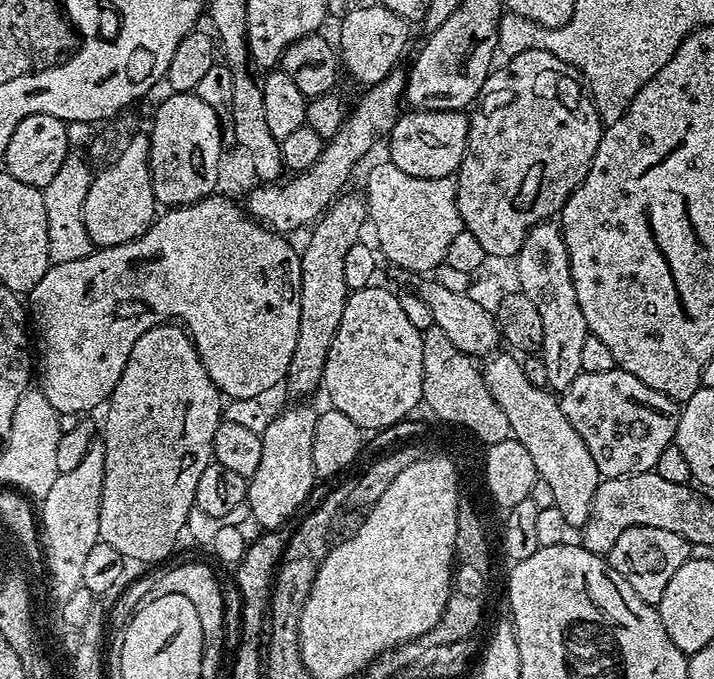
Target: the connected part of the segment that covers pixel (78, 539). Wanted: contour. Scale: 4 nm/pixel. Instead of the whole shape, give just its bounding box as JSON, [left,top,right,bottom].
[38,439,104,601]

